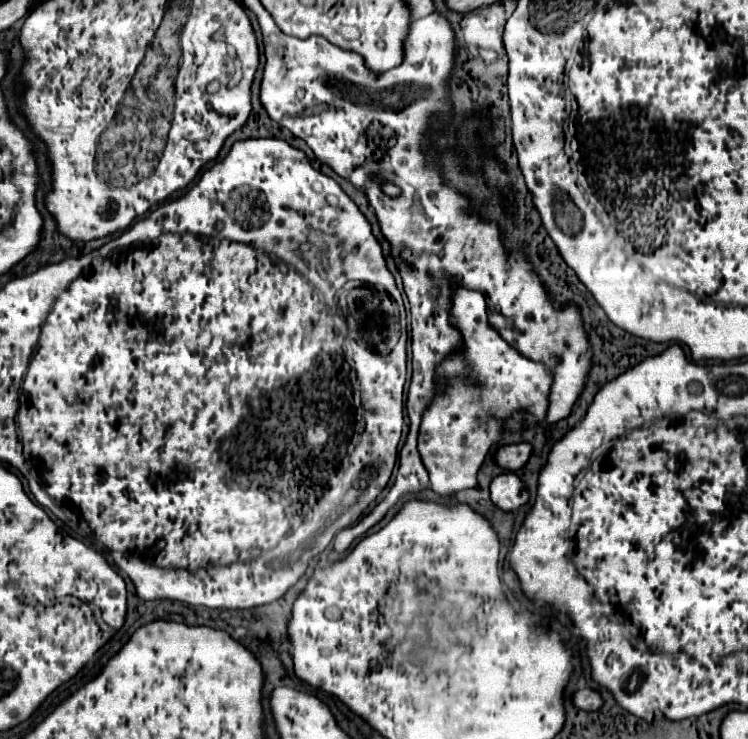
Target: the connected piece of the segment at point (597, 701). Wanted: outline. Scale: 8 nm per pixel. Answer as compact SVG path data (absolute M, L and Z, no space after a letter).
M584 688L584 690L578 690L574 694L574 704L578 708L582 708L582 710L590 710L592 712L592 710L600 710L602 704L604 704L604 700L602 700L602 696L596 690Z

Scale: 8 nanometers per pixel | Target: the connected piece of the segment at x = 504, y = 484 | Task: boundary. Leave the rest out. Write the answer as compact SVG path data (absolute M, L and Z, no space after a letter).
M512 472L496 476L490 484L490 494L492 494L492 502L502 510L516 510L528 504L530 500L530 494L524 482Z

